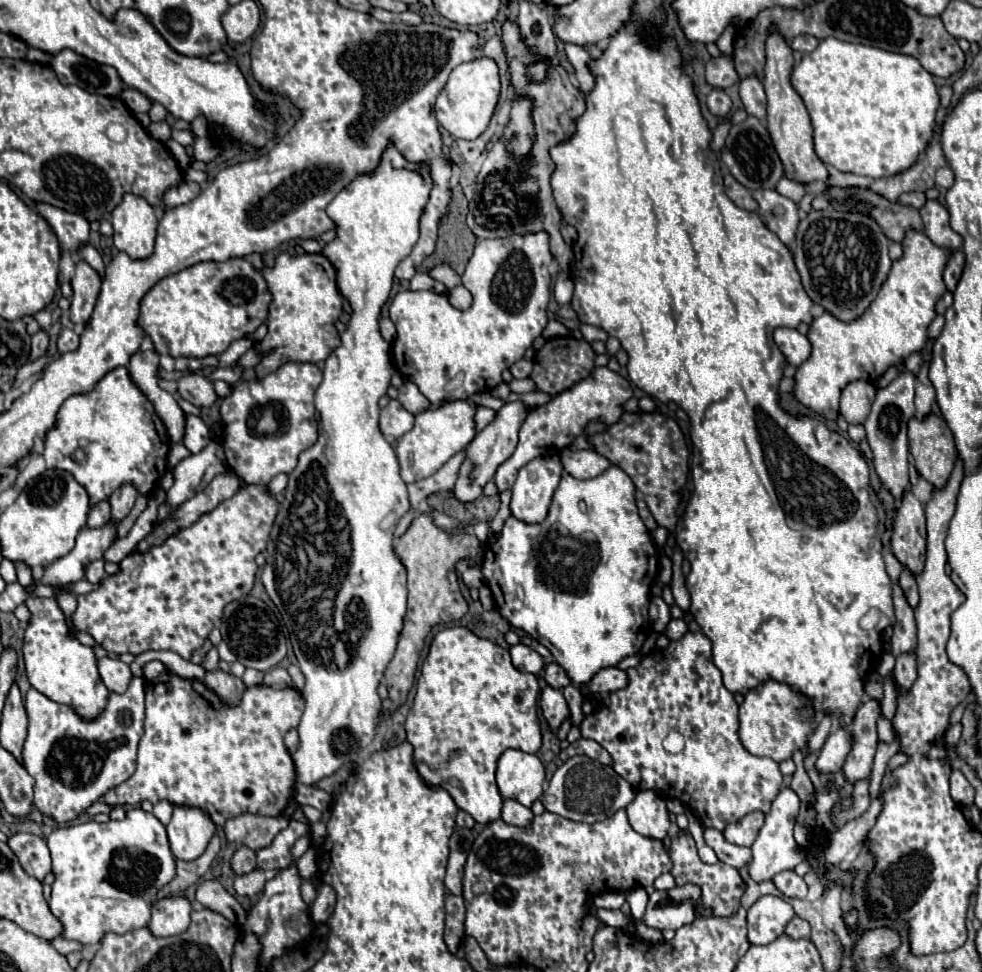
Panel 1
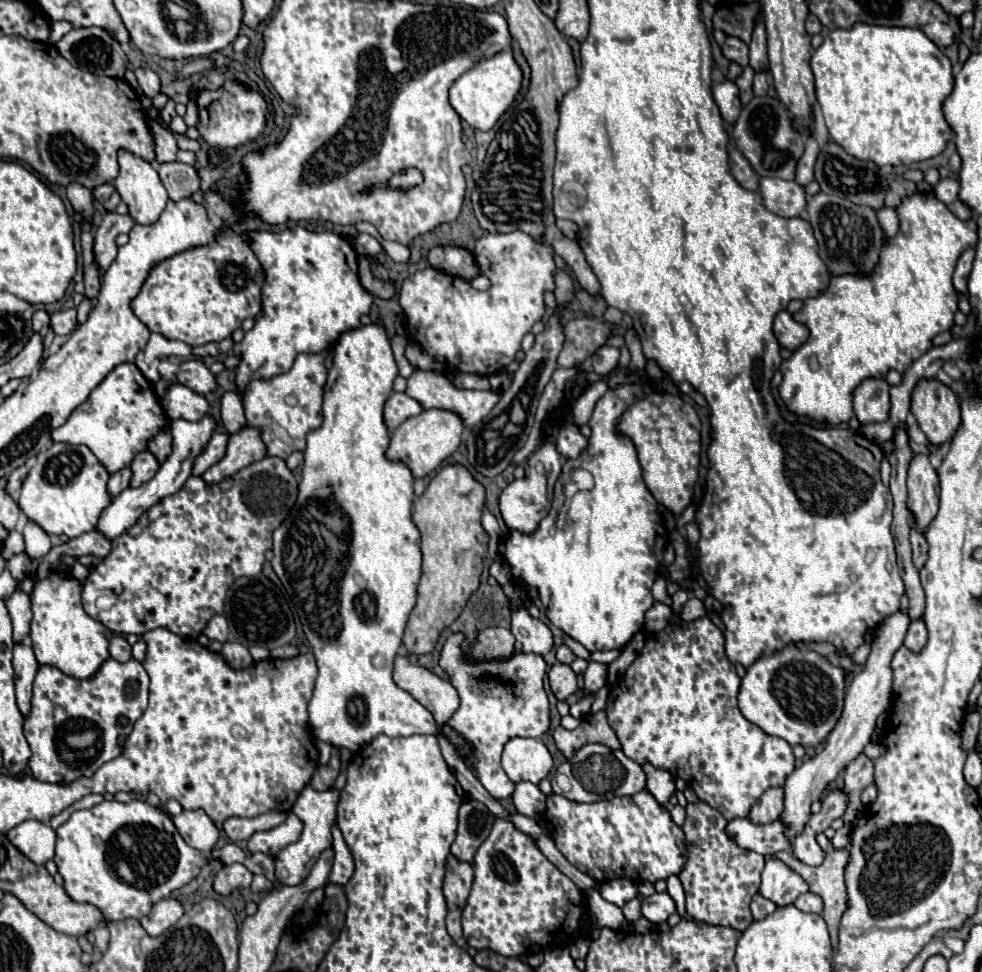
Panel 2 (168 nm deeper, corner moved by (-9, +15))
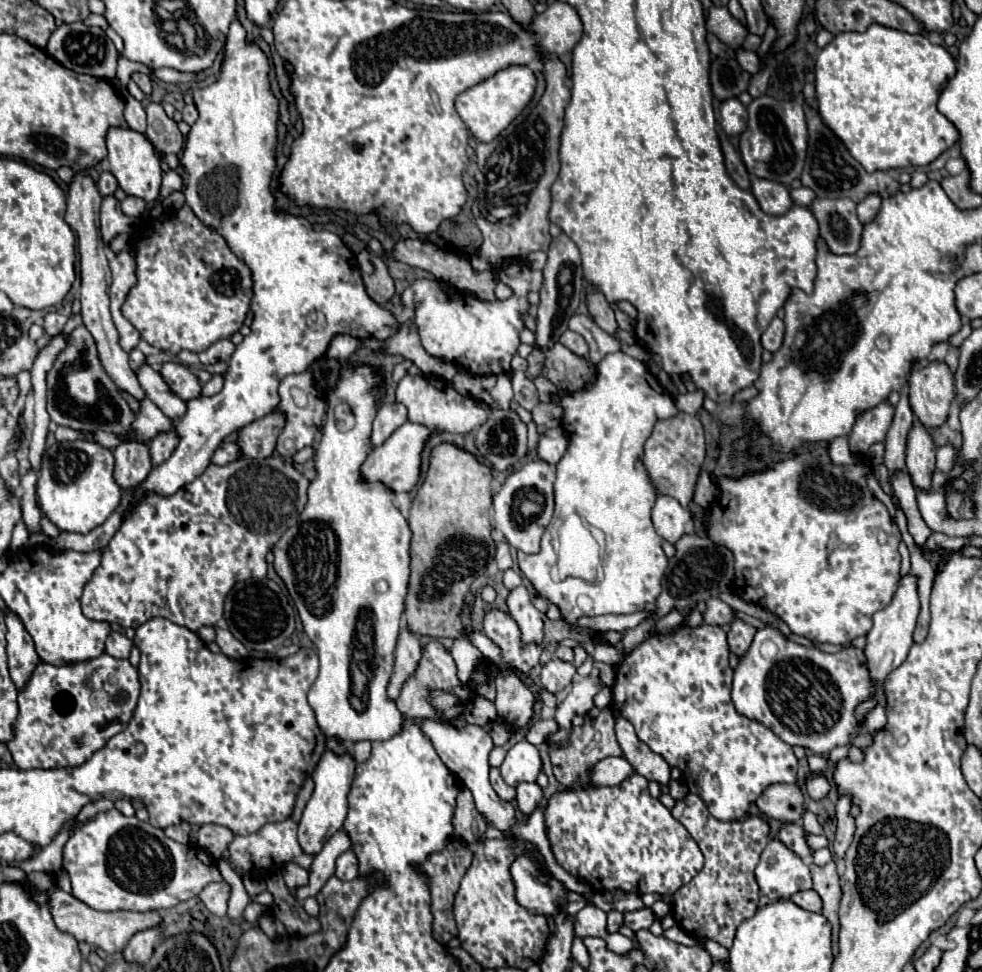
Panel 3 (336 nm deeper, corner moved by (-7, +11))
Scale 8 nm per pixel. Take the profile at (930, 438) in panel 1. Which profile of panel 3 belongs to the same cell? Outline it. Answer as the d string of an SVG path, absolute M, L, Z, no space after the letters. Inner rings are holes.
M930 362L928 366L920 370L912 370L908 378L908 390L910 390L910 406L916 414L916 418L926 426L926 428L936 428L942 426L948 418L950 404L954 400L954 374L944 362Z

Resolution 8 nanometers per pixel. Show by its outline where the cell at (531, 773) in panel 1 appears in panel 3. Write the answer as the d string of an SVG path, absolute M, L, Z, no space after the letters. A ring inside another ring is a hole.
M526 740L516 742L508 750L508 754L500 766L502 778L510 786L518 786L522 782L536 782L536 776L540 774L540 770L542 770L540 752L536 746L532 746Z

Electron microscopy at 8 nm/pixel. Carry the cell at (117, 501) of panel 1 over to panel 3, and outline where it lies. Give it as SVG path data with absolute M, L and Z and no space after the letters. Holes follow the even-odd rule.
M174 426L168 432L160 432L152 438L150 442L150 454L152 454L152 464L158 466L164 460L170 458L170 452L174 452L174 448L178 446L178 436L174 436Z

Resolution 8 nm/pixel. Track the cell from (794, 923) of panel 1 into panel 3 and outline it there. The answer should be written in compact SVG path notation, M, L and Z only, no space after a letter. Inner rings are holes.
M814 890L796 892L792 896L792 902L798 904L800 908L804 908L804 910L810 910L810 912L820 912L822 910L822 900L820 900L818 892L814 892Z

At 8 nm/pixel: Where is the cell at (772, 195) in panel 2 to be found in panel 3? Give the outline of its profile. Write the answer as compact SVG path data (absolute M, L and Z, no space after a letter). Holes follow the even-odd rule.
M754 178L752 180L752 194L754 194L756 202L760 204L760 208L772 216L780 216L792 206L792 198L788 194L788 188L778 182L772 182L772 180Z

